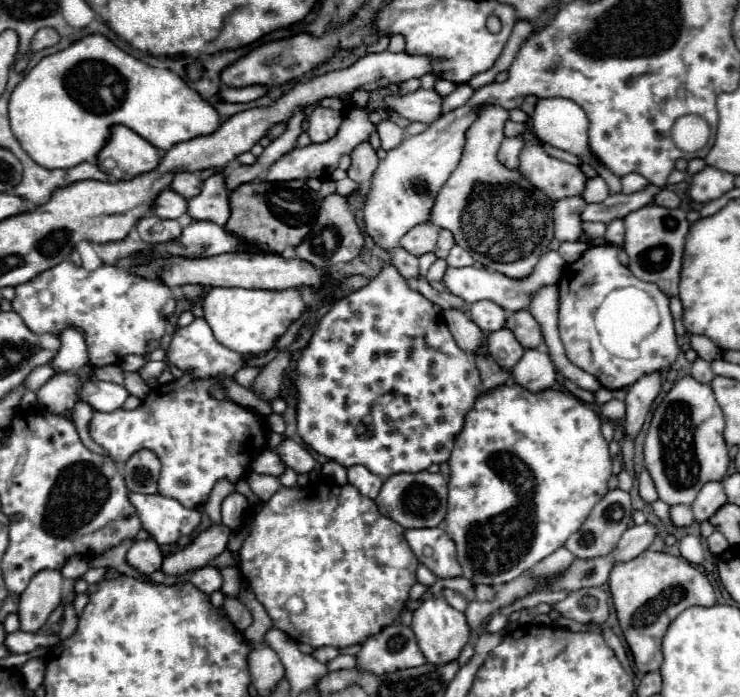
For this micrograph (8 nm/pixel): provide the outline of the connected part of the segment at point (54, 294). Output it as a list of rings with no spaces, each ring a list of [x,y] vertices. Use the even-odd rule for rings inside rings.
[[[63,261],[39,273],[35,279],[17,285],[11,305],[33,333],[59,335],[67,327],[79,329],[87,343],[87,363],[91,367],[105,367],[115,365],[117,357],[123,359],[133,353],[147,355],[147,341],[161,339],[161,335],[165,333],[165,319],[175,311],[175,297],[169,287],[159,287],[159,283],[151,283],[149,279],[135,279],[135,275],[127,275],[127,271],[123,271],[123,267],[119,265],[101,265],[93,271],[87,271],[81,265]]]

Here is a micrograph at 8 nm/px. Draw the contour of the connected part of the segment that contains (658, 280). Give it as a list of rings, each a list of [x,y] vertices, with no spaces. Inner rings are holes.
[[[645,205],[625,219],[625,243],[623,249],[629,255],[629,269],[635,277],[655,283],[667,297],[677,295],[679,271],[683,259],[683,243],[689,231],[683,209],[667,209],[659,205]]]

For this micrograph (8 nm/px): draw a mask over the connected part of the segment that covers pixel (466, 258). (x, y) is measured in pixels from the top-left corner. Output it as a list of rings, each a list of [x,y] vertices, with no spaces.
[[[453,245],[449,255],[447,255],[447,265],[451,267],[467,267],[467,265],[473,265],[473,257],[459,245]]]

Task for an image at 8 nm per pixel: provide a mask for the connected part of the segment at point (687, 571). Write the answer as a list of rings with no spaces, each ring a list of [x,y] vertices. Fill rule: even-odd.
[[[649,549],[631,561],[613,565],[609,575],[609,591],[625,641],[641,673],[657,671],[661,667],[661,639],[675,615],[691,605],[711,607],[717,603],[709,579],[697,567],[693,567],[683,557],[673,557],[669,553],[657,553]]]

